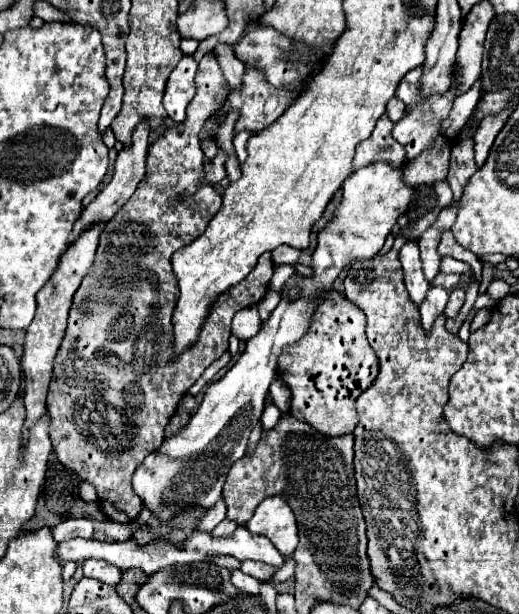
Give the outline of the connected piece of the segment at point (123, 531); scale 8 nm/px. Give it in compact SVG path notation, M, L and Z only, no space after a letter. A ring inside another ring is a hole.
M106 522L106 536L112 540L130 540L130 524L120 524L120 522Z

